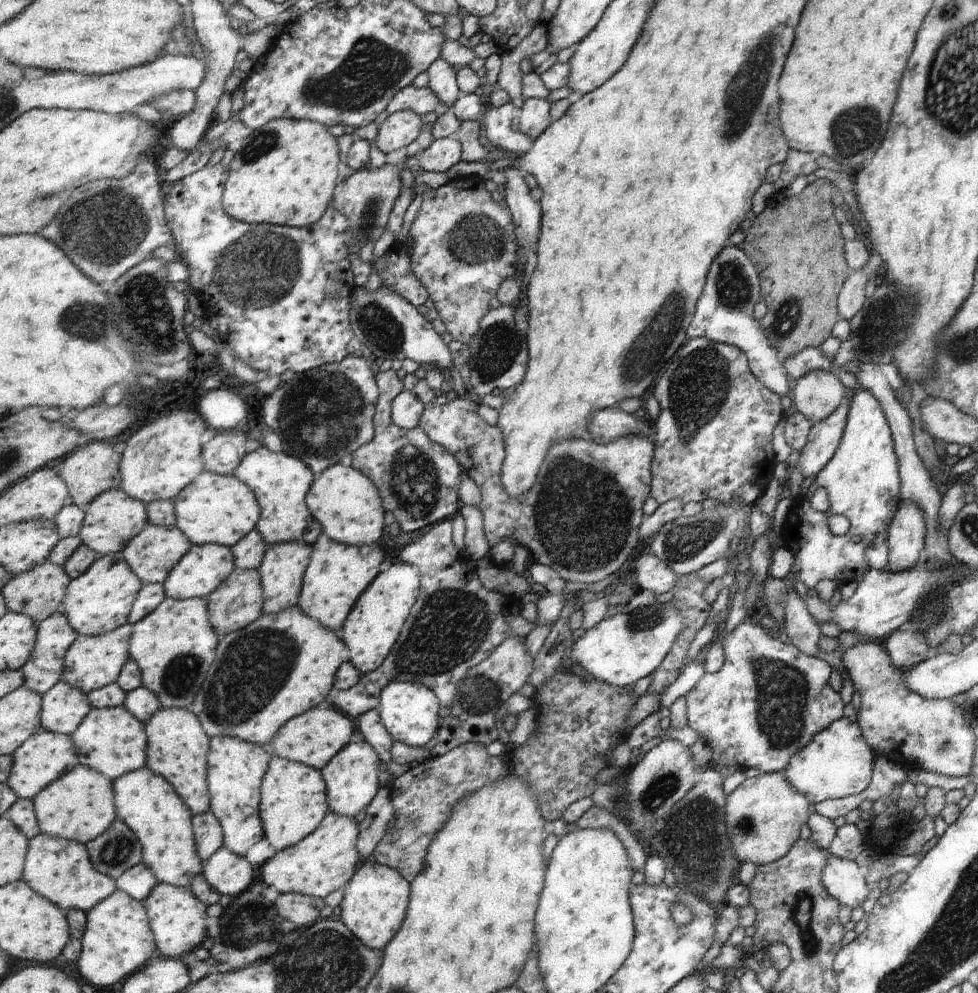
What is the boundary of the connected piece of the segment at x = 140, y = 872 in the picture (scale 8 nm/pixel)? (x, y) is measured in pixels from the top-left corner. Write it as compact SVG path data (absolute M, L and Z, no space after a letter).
M145 862L135 865L116 879L118 888L142 902L151 896L151 892L159 883L160 881Z

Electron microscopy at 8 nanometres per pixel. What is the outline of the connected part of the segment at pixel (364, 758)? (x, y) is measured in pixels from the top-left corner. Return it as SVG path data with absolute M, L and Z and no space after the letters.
M365 740L348 744L335 758L332 758L328 766L322 770L322 774L327 784L329 806L333 813L353 818L366 810L381 790L379 786L381 762L379 753Z

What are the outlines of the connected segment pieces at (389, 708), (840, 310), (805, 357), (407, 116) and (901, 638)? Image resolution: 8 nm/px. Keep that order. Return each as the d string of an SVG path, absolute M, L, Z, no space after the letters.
M395 681L384 688L380 696L379 709L383 724L394 738L392 748L393 760L397 764L409 765L413 761L426 761L432 757L432 750L426 749L433 738L436 738L443 722L440 710L440 697L433 689L418 682Z
M871 248L869 262L865 266L861 266L843 281L836 298L836 309L838 320L851 320L864 303L865 290L864 286L869 280L869 276L875 272L881 263L879 254Z
M817 347L804 348L801 352L787 356L780 360L790 381L805 376L811 370L828 370L832 365L832 358L827 358Z
M399 111L388 115L380 125L377 147L389 154L393 150L409 146L419 138L423 126L423 117L413 111Z
M893 631L885 640L885 652L895 668L913 666L935 656L933 649L927 646L923 634L913 631Z

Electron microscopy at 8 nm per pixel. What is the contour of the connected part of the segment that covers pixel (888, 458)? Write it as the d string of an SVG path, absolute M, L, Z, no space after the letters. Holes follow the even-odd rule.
M861 388L849 392L847 400L847 420L845 421L837 450L833 453L831 460L814 476L806 494L803 496L803 499L808 500L813 496L813 492L817 488L825 490L828 500L828 509L825 512L815 512L809 506L801 508L805 522L819 524L823 528L791 528L791 510L789 510L780 530L784 547L789 549L793 555L793 566L791 566L789 578L795 580L795 585L802 589L813 589L817 582L825 578L833 580L839 586L847 582L861 580L863 574L869 570L869 566L865 562L865 556L863 556L863 550L869 546L869 542L879 532L886 532L899 501L901 486L893 440L877 400L867 390ZM833 514L841 514L849 521L849 528L845 534L833 535L825 528L827 526L827 518Z

